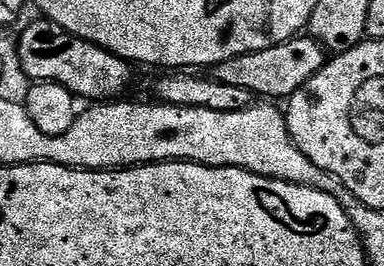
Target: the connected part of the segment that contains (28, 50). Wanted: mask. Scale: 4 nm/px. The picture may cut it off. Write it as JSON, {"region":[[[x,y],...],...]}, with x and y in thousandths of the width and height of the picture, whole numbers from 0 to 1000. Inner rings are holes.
{"region":[[[96,68],[89,90],[76,90],[55,120],[55,154],[44,165],[44,211],[55,222],[55,256],[78,286],[78,305],[112,316],[151,316],[174,338],[185,338],[193,361],[221,383],[284,383],[297,368],[315,368],[326,346],[326,327],[346,301],[349,259],[339,229],[320,226],[276,180],[247,173],[154,98],[143,83],[115,68]]]}

